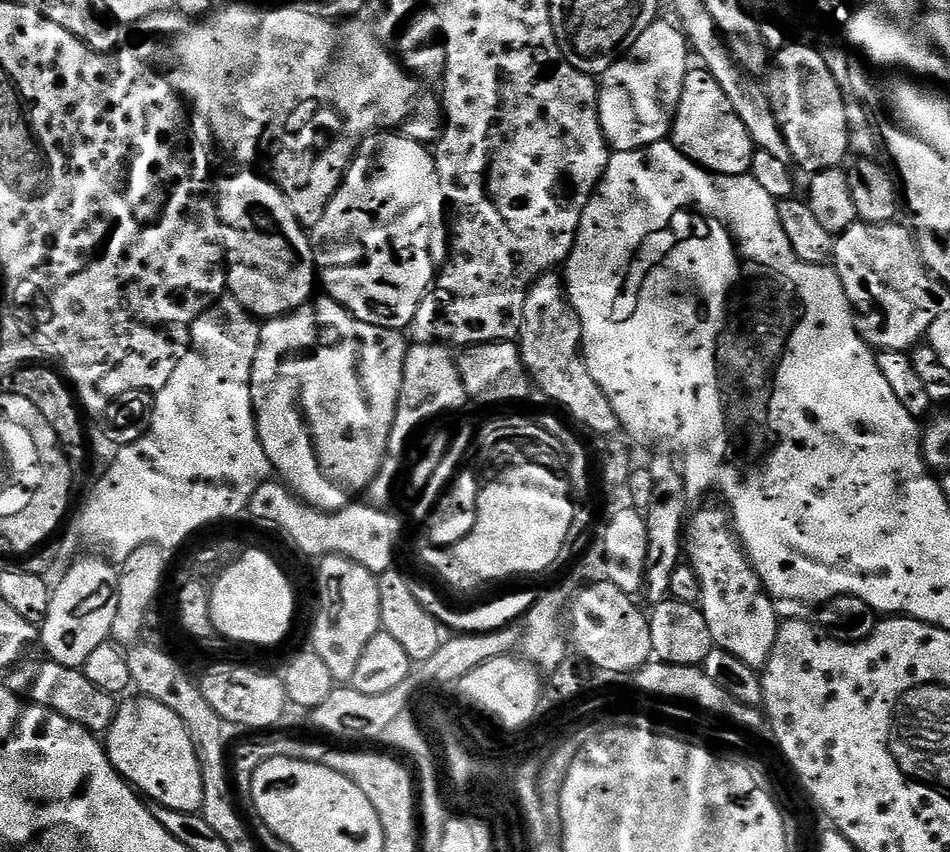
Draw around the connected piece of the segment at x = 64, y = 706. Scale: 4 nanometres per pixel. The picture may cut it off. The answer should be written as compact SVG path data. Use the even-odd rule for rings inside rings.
M25 659L3 677L3 687L14 695L33 704L49 708L51 712L62 714L66 719L80 724L86 730L97 734L107 733L108 727L114 722L118 700L106 690L98 690L90 678L79 667L56 660Z

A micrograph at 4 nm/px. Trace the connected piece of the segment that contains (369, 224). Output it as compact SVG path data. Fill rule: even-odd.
M232 4L232 5L230 5L230 6L229 6L229 8L224 8L224 9L222 9L222 10L221 10L221 12L219 12L219 10L216 10L216 11L213 11L213 12L212 12L212 13L211 13L211 15L209 15L209 16L208 16L208 17L207 17L207 18L200 18L200 19L196 19L196 18L193 18L193 17L191 17L191 16L186 16L186 15L184 15L184 13L183 13L183 12L181 12L181 11L179 11L179 10L169 10L169 11L167 11L167 12L159 12L159 13L158 13L158 14L154 14L154 15L153 15L153 16L151 16L151 17L150 17L150 18L146 18L146 19L145 19L145 20L142 20L142 21L140 21L140 22L141 22L141 24L142 24L142 30L143 30L143 31L144 31L144 34L145 34L145 37L147 37L147 39L148 39L148 40L149 40L149 41L151 41L151 39L152 39L152 40L153 40L153 44L152 44L152 45L150 45L150 46L149 46L149 48L148 48L148 52L147 52L147 51L146 51L146 56L147 56L147 59L148 59L148 60L149 60L149 61L151 61L151 63L152 63L152 64L153 64L153 65L156 65L156 66L159 66L159 67L160 67L160 68L161 68L161 69L164 69L164 68L172 68L172 69L170 69L170 70L169 70L169 72L166 72L166 79L167 79L167 81L168 81L168 83L169 83L169 84L171 84L171 85L172 85L172 89L173 89L173 90L174 90L174 91L175 91L175 92L179 92L179 93L180 93L180 95L181 95L181 97L183 97L183 99L184 99L184 100L185 100L185 101L187 101L187 103L188 103L188 104L189 104L189 105L190 105L190 108L191 108L191 111L192 111L192 112L193 112L193 113L195 113L195 112L194 112L194 111L196 111L196 112L197 112L197 114L198 114L198 115L200 115L200 116L201 116L201 118L202 118L202 119L204 119L204 120L205 120L205 122L206 122L206 123L208 123L208 128L209 128L209 130L210 130L210 131L212 131L212 136L213 136L213 138L214 138L214 139L216 139L216 140L217 140L217 142L218 142L218 143L220 143L220 144L221 144L221 146L222 146L222 147L224 147L224 148L225 148L225 150L226 150L226 151L228 151L228 152L229 152L229 154L230 154L230 155L232 155L232 156L233 156L233 158L234 158L234 159L236 159L236 160L237 160L237 162L238 162L238 163L240 163L240 164L237 164L237 165L240 165L240 166L243 166L243 167L244 167L244 168L245 168L245 169L248 169L248 170L255 170L255 171L257 171L257 172L259 172L259 173L261 173L261 174L263 174L263 175L265 175L265 176L267 176L267 177L268 177L268 179L269 179L269 180L271 180L271 181L272 181L272 183L273 183L273 184L276 184L276 185L278 185L278 187L279 187L279 188L281 188L281 189L282 189L282 191L283 191L283 192L284 192L284 193L285 193L285 194L286 194L286 198L287 198L287 199L288 199L288 200L289 200L289 199L290 199L290 198L310 198L310 194L329 194L329 193L330 193L330 191L332 191L332 188L334 188L334 184L332 184L332 180L334 180L334 174L338 174L338 168L342 168L342 166L344 166L344 161L343 161L343 158L344 158L344 157L345 157L345 150L346 150L346 148L348 148L348 146L349 146L349 143L350 143L350 141L352 141L352 140L353 140L353 138L354 138L354 137L356 137L356 136L357 136L357 134L358 134L358 130L363 130L363 128L376 128L376 129L377 129L377 130L380 130L380 131L378 131L378 139L376 139L376 140L369 140L369 141L368 141L368 144L365 144L365 146L364 146L364 151L362 151L362 152L361 152L361 153L360 153L360 160L358 160L358 161L356 161L356 167L354 167L354 168L353 168L353 170L352 170L352 175L350 175L350 177L348 177L348 182L347 182L347 184L345 184L345 185L344 185L344 188L343 188L343 192L340 192L340 194L339 194L339 195L338 195L338 196L336 196L336 200L335 200L335 203L333 203L333 204L332 204L332 207L330 207L330 209L329 209L329 210L328 210L328 212L327 212L327 215L326 215L326 216L324 216L324 221L323 221L323 223L321 223L321 224L320 224L320 227L313 227L313 228L312 228L312 229L310 229L310 239L311 239L311 241L312 241L312 253L313 253L313 254L314 254L314 262L315 262L315 263L316 263L316 275L317 275L317 277L318 277L318 280L319 280L319 283L320 283L320 284L321 284L321 285L322 285L322 288L323 288L323 284L324 284L324 288L323 288L323 291L324 291L324 292L325 292L325 293L327 293L327 295L329 295L329 296L331 296L331 297L332 297L332 299L333 299L333 300L336 300L336 301L338 301L338 303L340 303L340 304L341 304L341 306L343 306L343 307L344 307L344 309L345 309L345 310L346 310L346 311L348 311L348 312L349 312L349 313L350 313L350 314L351 314L351 316L353 316L353 317L354 317L354 318L358 318L358 319L359 319L359 320L361 320L361 321L362 321L362 322L370 322L370 326L382 326L382 327L383 327L383 328L395 328L395 329L397 329L397 330L404 330L404 329L407 329L407 327L408 327L408 325L409 325L409 324L411 324L411 323L412 323L412 319L413 319L413 318L414 318L414 314L415 314L415 313L416 313L416 311L417 311L417 310L418 310L418 306L419 306L419 305L420 305L420 299L422 299L422 297L423 297L423 296L424 296L424 295L426 295L426 294L427 294L427 293L428 293L428 289L429 289L429 288L431 288L431 287L432 287L432 282L433 282L433 280L435 280L435 278L436 278L436 274L437 274L437 272L439 272L439 271L440 271L440 266L441 266L441 264L443 264L443 263L444 263L444 261L445 261L445 260L447 260L447 259L448 259L448 241L449 241L449 239L450 239L450 228L449 228L449 225L448 225L448 224L447 224L447 223L446 223L446 201L445 201L445 199L444 199L444 195L443 195L443 194L442 194L442 182L438 182L438 170L437 170L437 169L436 169L436 157L435 157L435 155L433 155L433 153L432 153L432 152L431 152L431 151L429 151L429 149L428 149L428 152L427 152L427 150L426 150L426 149L424 149L424 148L423 148L423 146L422 146L422 145L420 145L420 144L419 144L419 142L418 142L418 141L416 141L416 140L421 140L421 142L422 142L422 143L424 143L424 144L428 144L428 143L429 143L429 144L428 144L428 145L431 145L431 144L432 144L432 143L433 143L433 142L435 142L435 141L437 141L437 140L439 140L439 139L440 139L440 130L441 130L441 127L442 127L442 100L441 100L441 97L440 97L440 96L439 96L439 95L437 95L437 93L436 93L436 96L435 96L435 94L434 94L434 93L432 93L432 92L431 92L431 90L430 90L430 89L428 89L428 88L431 88L431 87L429 87L429 85L428 85L428 84L427 84L427 83L425 83L425 81L423 81L423 80L417 80L417 79L416 79L416 77L415 77L415 76L413 76L413 75L411 75L411 74L410 74L410 73L409 73L409 71L408 71L408 69L407 69L407 68L405 68L405 67L404 67L404 65L403 65L403 64L401 64L401 63L400 63L400 61L399 61L399 59L397 59L397 57L396 57L396 56L395 56L395 55L393 55L393 53L392 53L392 56L391 56L391 54L390 54L390 53L388 53L388 51L389 51L389 49L388 49L388 48L387 48L387 47L385 47L385 45L383 45L383 44L381 44L381 42L380 42L380 37L379 37L379 36L377 36L377 35L376 35L376 33L375 33L375 31L373 31L373 29L372 29L372 28L371 28L371 27L369 27L369 25L368 25L368 24L367 24L367 23L365 23L365 24L366 24L366 25L364 25L364 24L363 24L363 22L362 22L362 21L363 21L363 19L360 19L360 18L345 18L345 19L343 19L343 20L341 20L341 21L339 21L339 20L328 20L328 19L327 19L327 18L325 18L325 16L323 16L323 15L322 15L322 14L317 14L317 13L316 13L316 16L315 16L315 14L314 14L314 13L312 13L312 12L307 12L307 10L306 10L306 9L304 9L304 8L272 8L272 9L270 9L270 10L269 10L269 12L263 12L263 10L262 10L262 9L260 9L260 8L243 8L243 6L242 6L242 5L240 5L240 4ZM384 128L404 128L404 132L405 132L405 134L406 134L406 135L408 135L408 136L413 136L413 138L414 138L414 139L416 139L416 140L411 140L411 138L410 138L410 137L408 137L408 136L399 136L399 134L398 134L398 133L396 133L396 132L386 132L386 130L385 130L385 129L384 129Z

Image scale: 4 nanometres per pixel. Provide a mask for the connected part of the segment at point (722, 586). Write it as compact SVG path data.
M700 508L693 516L691 513L686 524L686 560L700 583L698 607L706 618L706 626L710 626L715 647L734 654L734 658L742 658L746 666L762 670L774 650L781 621L764 583L752 569L729 513L720 508Z

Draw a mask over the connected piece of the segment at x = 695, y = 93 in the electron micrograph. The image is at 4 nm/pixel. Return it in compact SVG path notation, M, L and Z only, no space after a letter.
M703 66L689 67L682 82L682 98L678 102L676 117L672 119L670 142L698 167L715 172L717 176L746 176L752 171L754 145L750 130L742 126L742 120L719 86L718 78Z

